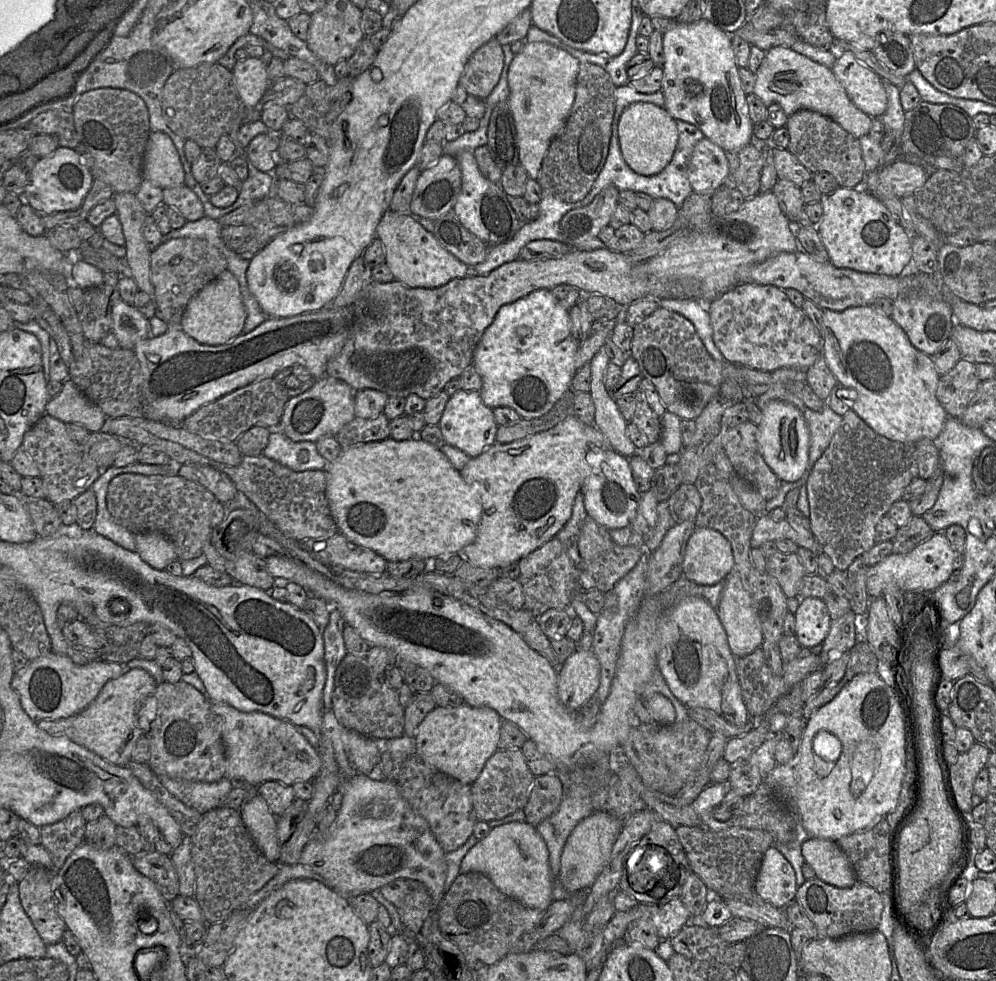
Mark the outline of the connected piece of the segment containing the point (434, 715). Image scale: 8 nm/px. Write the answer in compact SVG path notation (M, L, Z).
M466 703L458 707L436 706L416 729L415 753L429 766L463 784L471 785L480 775L487 760L498 750L502 720L500 715L489 707L472 707Z

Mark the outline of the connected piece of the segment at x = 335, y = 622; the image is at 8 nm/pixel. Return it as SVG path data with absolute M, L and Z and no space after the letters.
M332 609L329 622L322 630L324 640L324 660L326 665L326 682L323 689L324 711L332 710L335 671L339 663L348 653L343 639L345 625L346 623L340 612L336 609Z

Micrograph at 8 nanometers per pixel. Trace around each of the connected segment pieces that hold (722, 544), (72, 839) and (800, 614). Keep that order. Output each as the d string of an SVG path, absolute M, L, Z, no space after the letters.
M695 528L686 546L683 576L700 585L715 585L724 581L734 565L726 537L711 528Z
M81 810L40 828L41 844L49 852L55 870L60 869L70 854L84 842L86 820Z
M803 598L794 616L795 636L802 647L811 648L823 643L832 622L823 599Z

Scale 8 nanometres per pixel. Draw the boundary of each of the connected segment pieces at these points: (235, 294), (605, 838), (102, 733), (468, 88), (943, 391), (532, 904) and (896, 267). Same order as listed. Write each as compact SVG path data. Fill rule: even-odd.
M226 269L191 298L182 315L180 325L187 335L199 343L217 346L226 344L241 335L245 319L246 310L239 283Z
M602 810L594 811L575 826L565 842L560 860L559 882L567 893L588 890L595 882L610 859L622 826L623 821Z
M131 668L122 676L108 681L92 703L80 713L65 719L41 720L37 726L52 736L66 736L104 760L125 766L138 739L144 735L139 725L144 701L155 694L157 683L147 671Z
M493 38L469 58L459 79L459 85L469 95L485 100L499 82L503 66L502 46Z
M963 359L948 373L940 376L936 398L948 417L958 418L963 414L979 383L975 364Z
M513 821L513 822L509 822L509 823L502 824L502 825L492 828L490 832L488 833L488 835L484 837L483 839L479 840L463 857L461 861L461 865L460 865L460 872L461 873L478 872L478 873L481 873L487 876L492 881L494 886L502 894L506 895L507 897L513 898L519 901L520 903L522 903L523 905L530 907L530 908L535 908L535 909L546 911L548 907L550 906L550 904L554 901L554 897L553 897L554 880L553 880L552 873L551 873L550 866L549 866L548 848L542 836L538 832L537 828L527 823L526 821Z
M838 187L832 193L822 195L820 201L823 209L823 214L819 224L817 225L817 229L821 241L824 244L825 249L829 255L829 260L835 267L851 269L861 273L886 275L890 277L898 277L900 275L904 275L911 268L911 257L912 257L911 239L909 238L905 230L902 228L902 226L900 226L896 222L891 212L885 207L884 203L879 199L877 199L875 196L873 196L870 192L866 191L865 189ZM846 199L851 199L852 204L849 206L845 205L844 201Z

